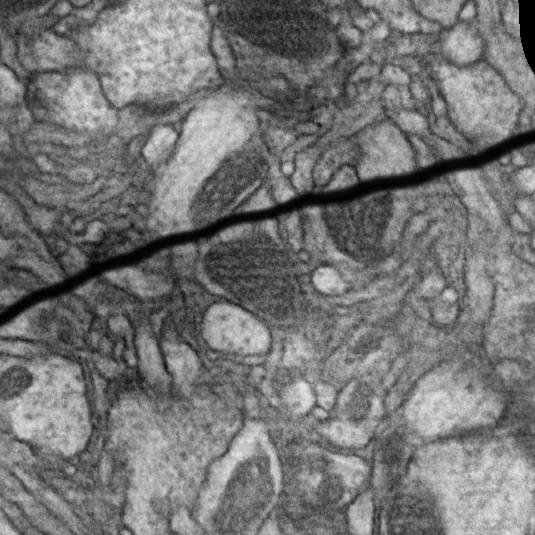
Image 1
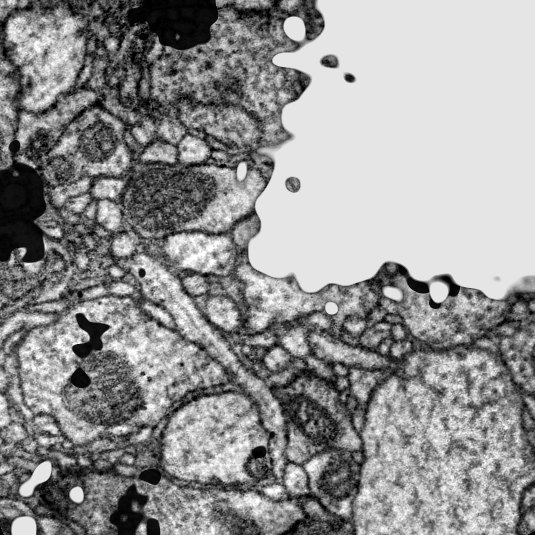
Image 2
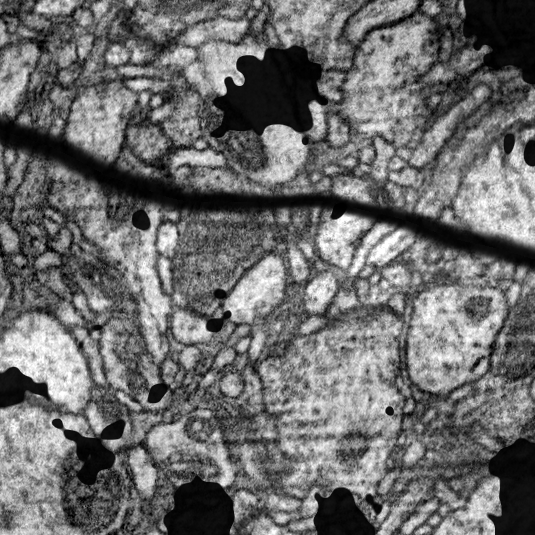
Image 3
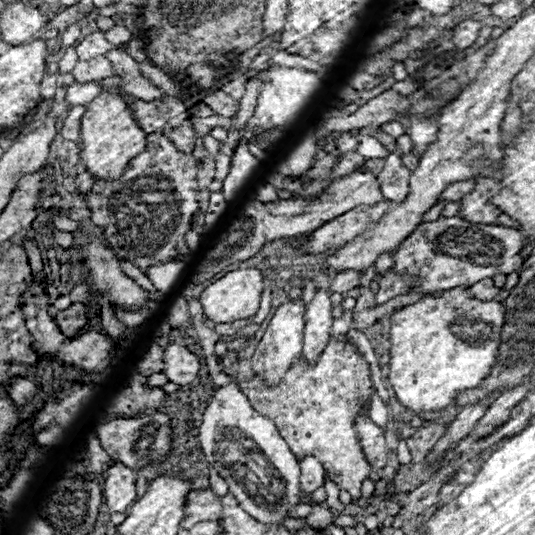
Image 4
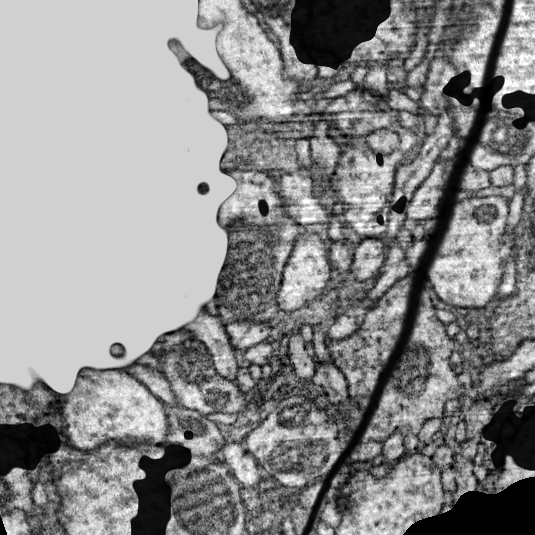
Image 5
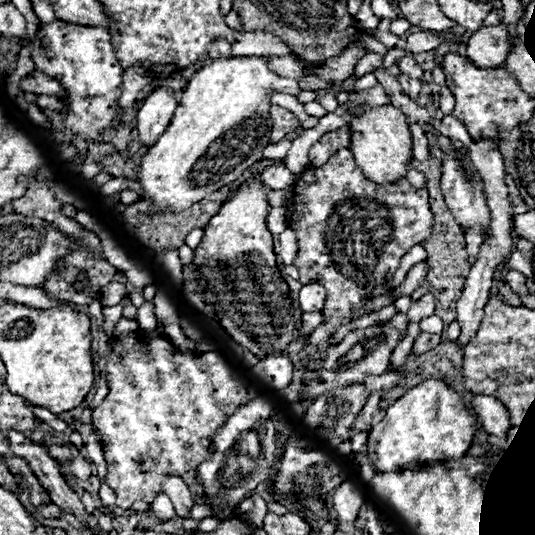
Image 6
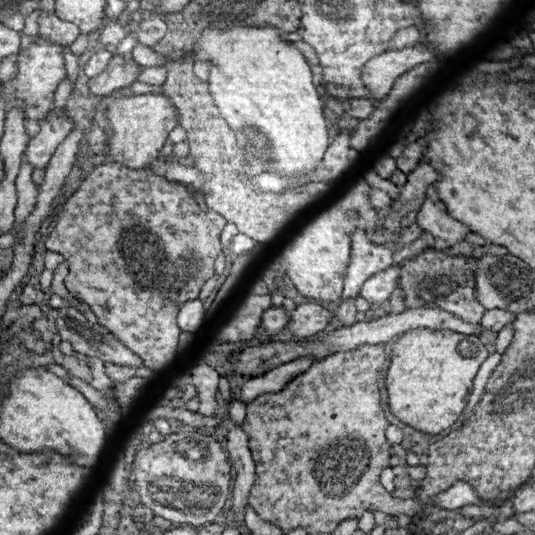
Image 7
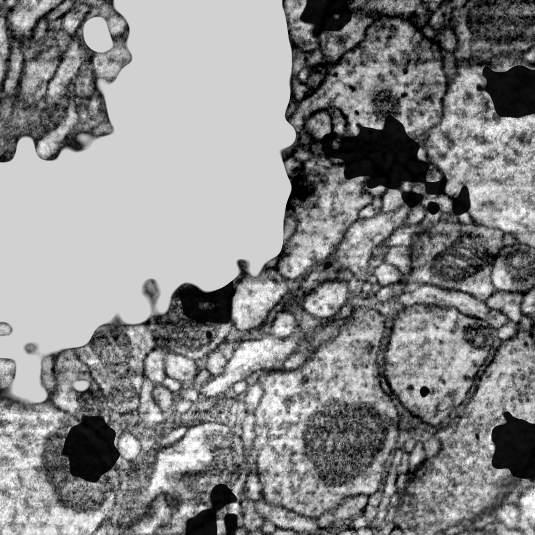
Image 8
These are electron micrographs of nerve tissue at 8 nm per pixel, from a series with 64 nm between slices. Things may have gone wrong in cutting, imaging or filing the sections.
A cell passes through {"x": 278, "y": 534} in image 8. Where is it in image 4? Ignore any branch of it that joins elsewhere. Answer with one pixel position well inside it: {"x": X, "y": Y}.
{"x": 313, "y": 473}

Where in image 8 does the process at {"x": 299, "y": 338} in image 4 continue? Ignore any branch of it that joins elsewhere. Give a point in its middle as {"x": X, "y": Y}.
{"x": 326, "y": 300}

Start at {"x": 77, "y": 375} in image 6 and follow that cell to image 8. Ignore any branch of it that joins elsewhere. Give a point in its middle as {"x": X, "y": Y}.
{"x": 434, "y": 354}

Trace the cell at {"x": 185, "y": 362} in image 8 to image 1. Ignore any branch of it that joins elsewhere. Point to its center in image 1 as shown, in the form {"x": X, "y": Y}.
{"x": 299, "y": 398}

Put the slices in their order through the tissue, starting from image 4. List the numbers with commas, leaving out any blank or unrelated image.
4, 1, 6, 3, 5, 7, 2, 8

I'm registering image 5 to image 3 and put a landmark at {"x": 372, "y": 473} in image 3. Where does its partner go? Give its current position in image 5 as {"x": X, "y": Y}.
{"x": 440, "y": 394}

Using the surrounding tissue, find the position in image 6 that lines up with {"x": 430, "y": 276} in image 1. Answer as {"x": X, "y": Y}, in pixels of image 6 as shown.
{"x": 419, "y": 302}

